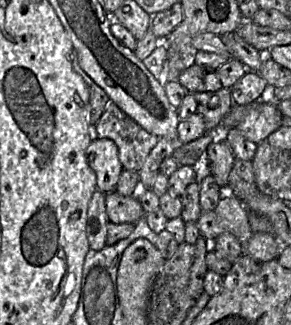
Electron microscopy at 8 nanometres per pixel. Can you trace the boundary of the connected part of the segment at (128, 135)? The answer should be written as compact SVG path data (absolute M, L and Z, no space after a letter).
M109 101L98 122L93 126L96 138L109 138L118 146L118 156L126 170L140 171L159 137L149 133Z

